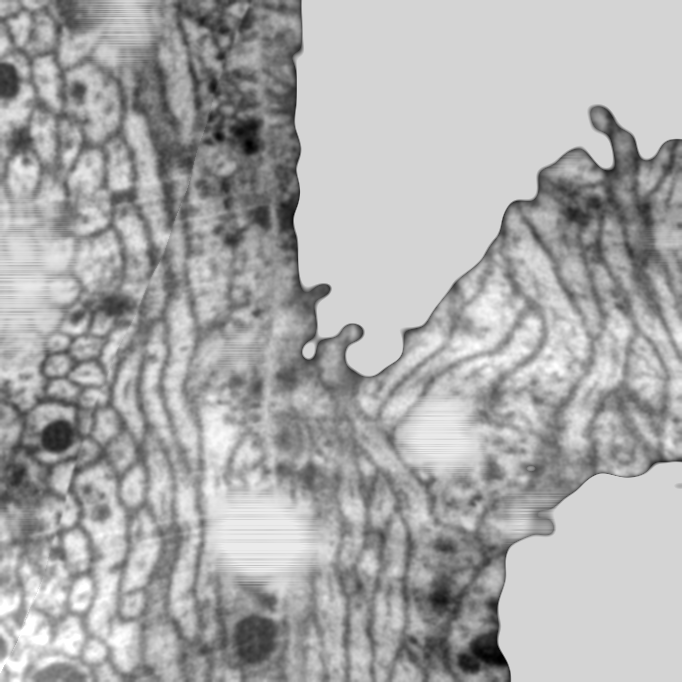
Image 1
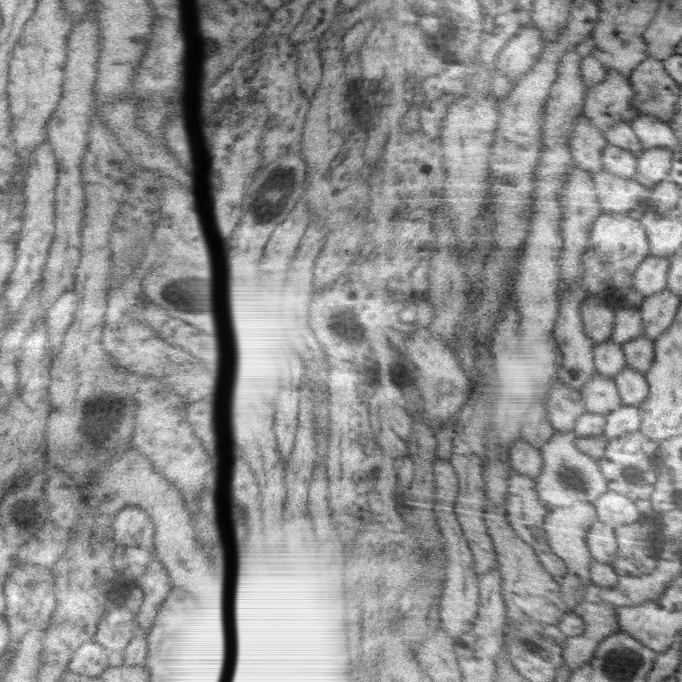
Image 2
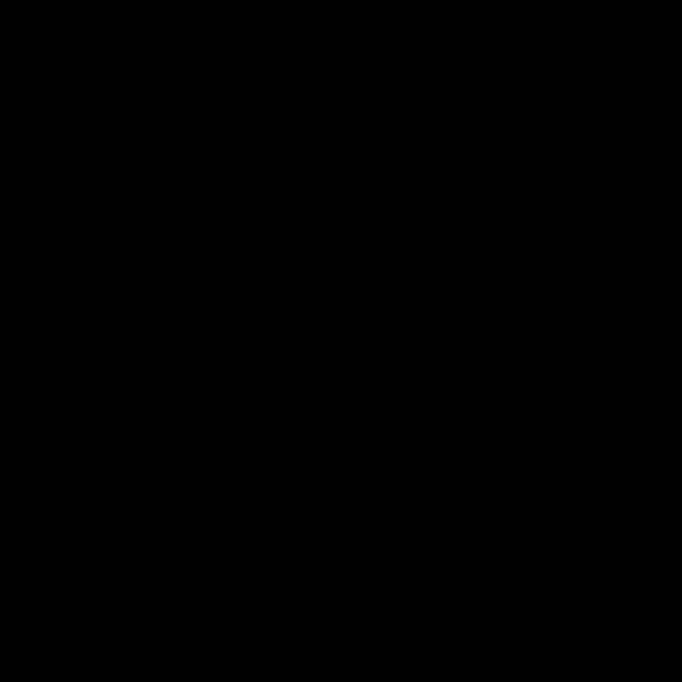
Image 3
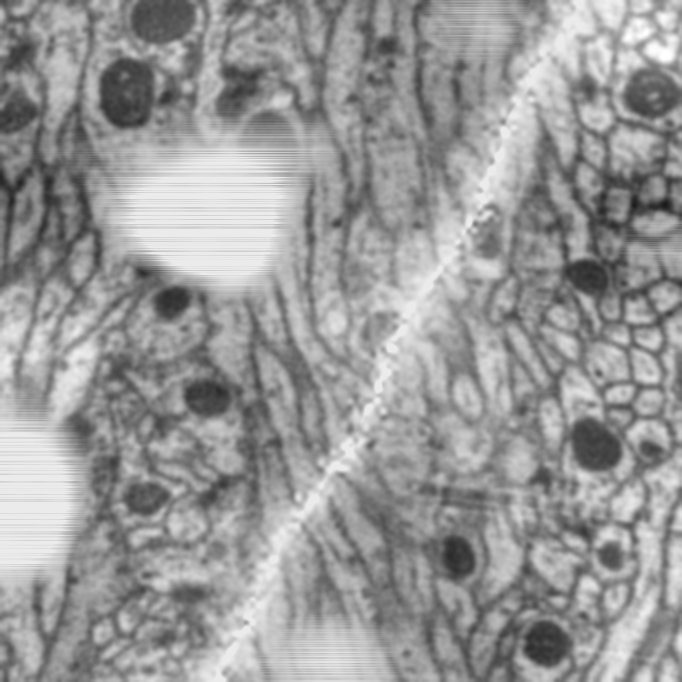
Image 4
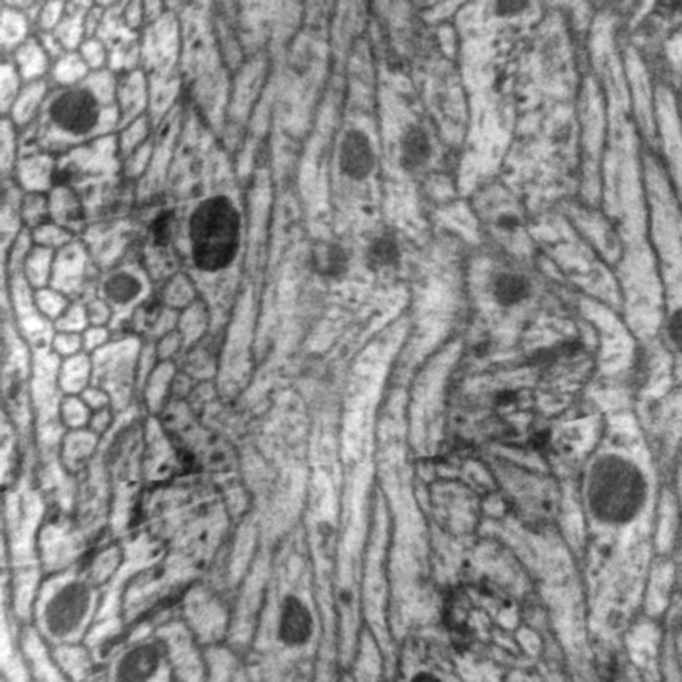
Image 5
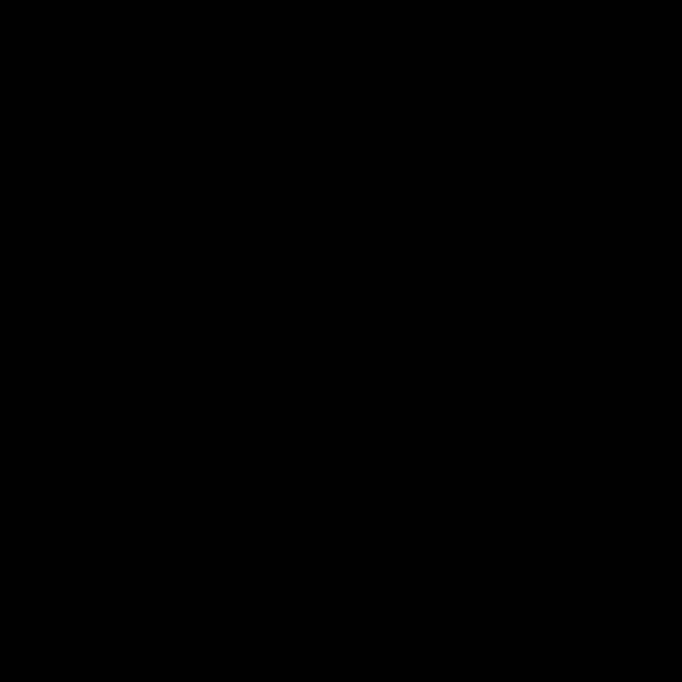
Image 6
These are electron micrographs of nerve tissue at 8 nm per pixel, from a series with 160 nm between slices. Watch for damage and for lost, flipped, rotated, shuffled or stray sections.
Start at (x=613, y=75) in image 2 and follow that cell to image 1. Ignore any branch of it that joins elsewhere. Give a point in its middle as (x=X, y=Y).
(x=91, y=97)

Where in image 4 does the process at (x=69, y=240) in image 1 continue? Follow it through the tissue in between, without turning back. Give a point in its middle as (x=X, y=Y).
(x=654, y=224)

